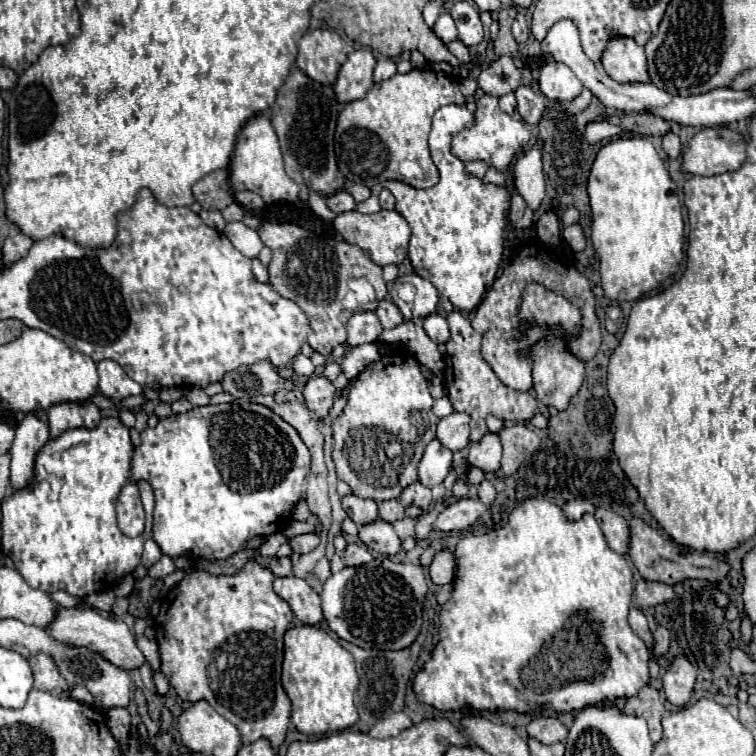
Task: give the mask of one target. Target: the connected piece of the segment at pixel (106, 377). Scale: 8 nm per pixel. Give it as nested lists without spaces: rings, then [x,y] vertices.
[[[115,360],[97,362],[97,372],[99,372],[99,390],[103,392],[103,396],[111,400],[123,400],[127,396],[143,392],[143,386],[131,380]]]

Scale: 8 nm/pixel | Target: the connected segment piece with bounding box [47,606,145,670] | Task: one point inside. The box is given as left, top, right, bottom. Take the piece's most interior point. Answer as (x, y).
(78, 626)

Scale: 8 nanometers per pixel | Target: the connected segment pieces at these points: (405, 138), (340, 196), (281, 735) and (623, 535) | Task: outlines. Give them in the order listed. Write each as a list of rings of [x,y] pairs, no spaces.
[[[413,68],[389,80],[373,84],[363,100],[345,104],[335,130],[335,154],[341,174],[373,188],[385,180],[399,180],[413,188],[431,188],[439,182],[439,170],[429,156],[427,136],[435,110],[445,104],[465,104],[459,84],[450,76],[435,76],[429,68]]]
[[[341,190],[333,196],[327,198],[327,206],[335,212],[335,214],[343,214],[343,212],[349,212],[349,210],[355,210],[355,200],[353,196],[347,192],[347,190]]]
[[[249,560],[235,576],[191,572],[167,594],[153,628],[157,632],[161,672],[181,700],[191,704],[207,700],[221,716],[237,726],[243,744],[267,738],[271,748],[277,750],[285,740],[291,716],[291,702],[281,686],[281,662],[283,636],[291,628],[293,612],[289,604],[273,592],[273,578],[275,576],[255,560]]]
[[[597,508],[595,520],[597,520],[597,524],[603,530],[607,546],[613,552],[627,554],[627,548],[629,548],[629,526],[627,526],[627,520],[621,518],[619,514],[611,512],[611,510],[605,510],[605,508]]]

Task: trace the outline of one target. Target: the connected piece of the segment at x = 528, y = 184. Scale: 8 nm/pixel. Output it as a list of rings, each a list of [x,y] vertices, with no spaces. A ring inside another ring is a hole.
[[[537,142],[527,154],[523,154],[515,162],[513,180],[527,208],[535,212],[545,198],[545,180],[543,180],[543,170],[541,170],[541,142]]]

